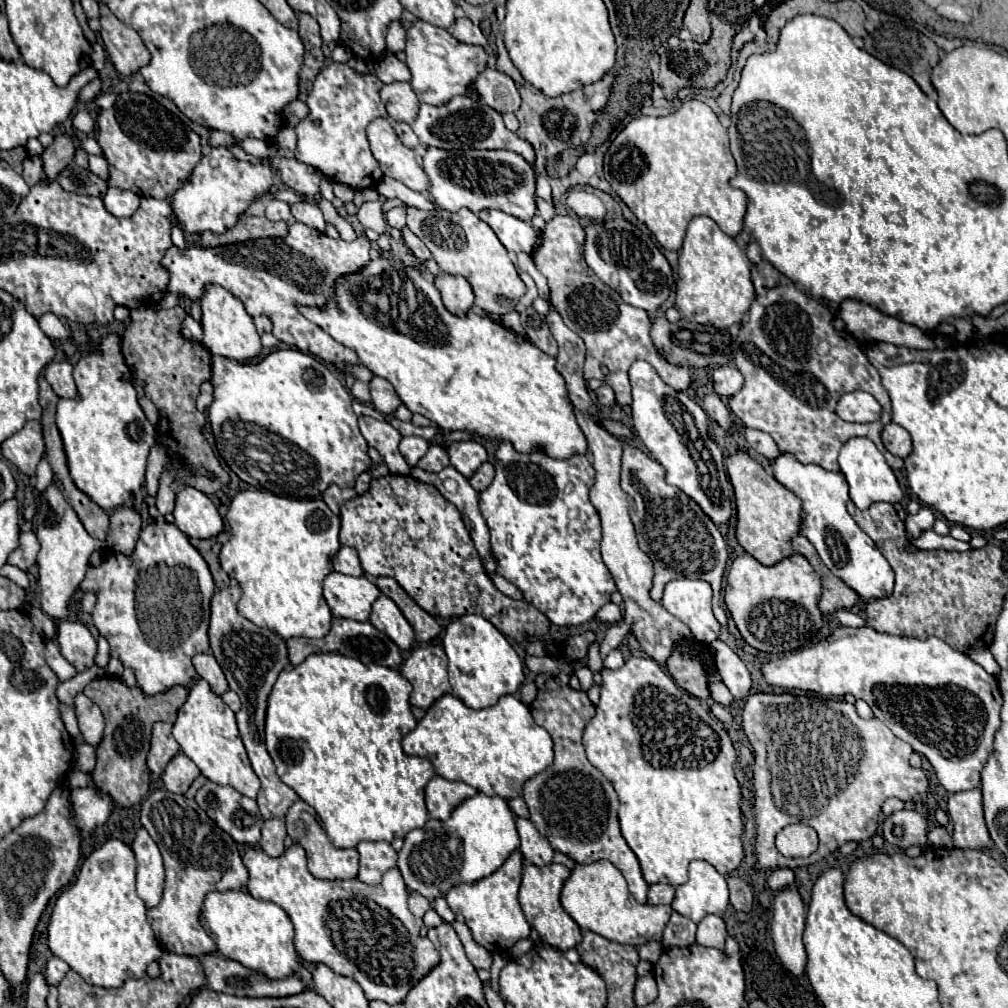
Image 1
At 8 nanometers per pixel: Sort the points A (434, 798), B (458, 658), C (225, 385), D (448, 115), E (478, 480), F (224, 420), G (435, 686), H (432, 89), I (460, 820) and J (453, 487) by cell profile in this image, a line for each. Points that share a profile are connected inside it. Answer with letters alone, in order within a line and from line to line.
A
B
C F
D
E
G
H
I
J

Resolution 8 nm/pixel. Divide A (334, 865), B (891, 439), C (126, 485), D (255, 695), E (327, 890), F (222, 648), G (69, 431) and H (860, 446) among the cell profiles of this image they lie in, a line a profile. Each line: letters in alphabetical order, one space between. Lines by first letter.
A
B
C G
D F
E
H

